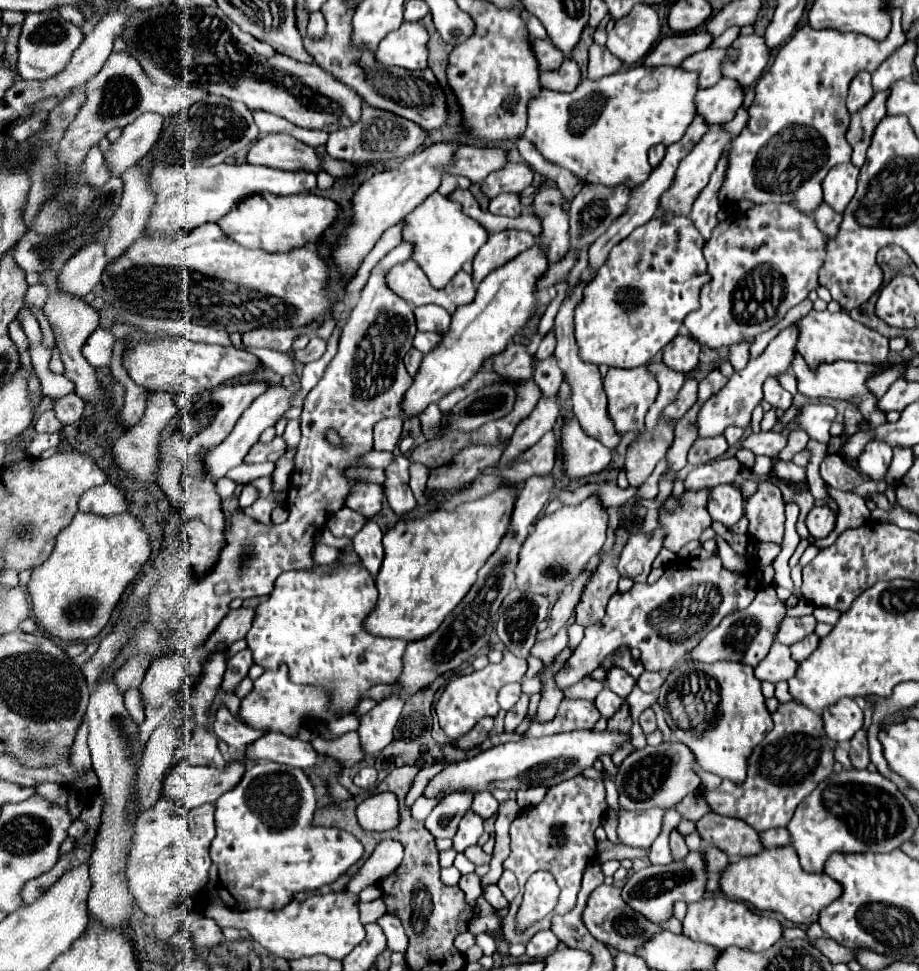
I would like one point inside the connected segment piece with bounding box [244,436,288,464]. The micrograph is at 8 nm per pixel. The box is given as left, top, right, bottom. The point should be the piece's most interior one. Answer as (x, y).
(270, 452)

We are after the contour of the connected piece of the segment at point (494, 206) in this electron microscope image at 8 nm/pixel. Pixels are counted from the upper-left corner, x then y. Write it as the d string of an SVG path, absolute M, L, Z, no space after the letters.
M504 192L498 194L496 198L490 200L490 212L492 214L500 214L500 216L520 216L522 204L520 204L520 196L512 194L512 192Z

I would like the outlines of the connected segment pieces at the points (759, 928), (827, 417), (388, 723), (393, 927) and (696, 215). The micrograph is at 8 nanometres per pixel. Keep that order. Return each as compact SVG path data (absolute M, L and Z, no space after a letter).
M726 896L702 898L700 902L694 902L692 906L688 906L688 914L682 926L688 938L708 942L710 946L716 946L718 950L728 948L728 946L738 946L752 952L764 952L782 938L782 924L778 920L766 914L752 912L744 902L732 900Z
M808 404L802 408L802 414L788 424L788 428L784 430L784 434L788 436L790 430L800 424L810 438L818 440L818 442L824 442L828 444L830 442L830 426L836 418L836 408L830 406L830 404Z
M384 698L368 714L362 716L358 734L360 734L362 750L366 754L380 752L382 748L386 748L392 742L394 728L396 728L402 708L404 708L404 700Z
M386 914L384 918L378 918L376 924L384 930L384 934L388 938L388 950L405 954L408 947L408 937L402 924L400 924L400 920L396 916Z
M730 144L724 148L724 154L722 154L720 162L716 164L716 170L712 172L708 186L700 192L700 196L696 198L692 212L690 212L690 220L700 230L704 240L710 238L712 228L718 224L716 214L720 210L720 200L716 198L716 190L720 190L720 180L724 180L724 166L728 166L728 150L730 150Z

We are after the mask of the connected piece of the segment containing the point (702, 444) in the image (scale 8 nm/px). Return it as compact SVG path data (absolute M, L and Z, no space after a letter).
M724 436L716 438L696 438L690 452L688 452L688 464L690 466L700 466L706 462L712 462L720 458L728 450L728 442Z

